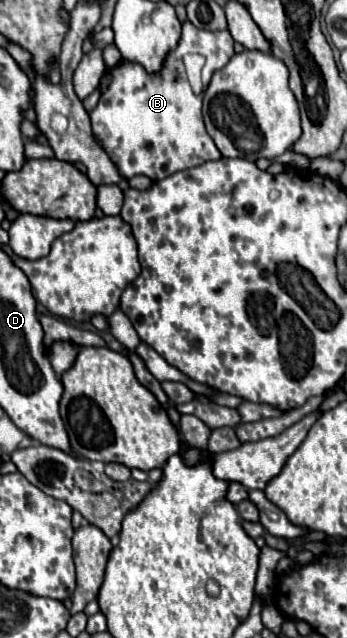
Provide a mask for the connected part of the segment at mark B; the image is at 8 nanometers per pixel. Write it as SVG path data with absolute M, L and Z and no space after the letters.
M187 21L183 25L183 35L177 49L167 55L161 73L151 75L141 65L129 61L123 61L111 69L113 81L101 95L99 105L91 111L91 125L99 145L109 153L125 179L145 175L153 181L161 181L177 171L185 171L221 157L203 125L203 95L195 95L187 81L183 65L183 55L187 53L199 53L205 57L207 81L233 57L233 37L229 31L205 31Z

